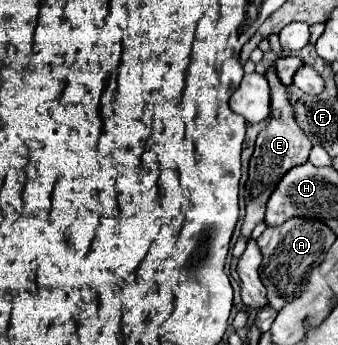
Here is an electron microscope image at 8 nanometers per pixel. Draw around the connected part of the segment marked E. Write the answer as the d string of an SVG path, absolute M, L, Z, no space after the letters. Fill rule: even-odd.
M273 66L267 68L265 78L267 78L269 88L271 88L271 116L269 116L267 126L257 136L255 152L251 156L251 162L249 162L249 178L247 178L247 188L245 188L245 220L243 220L243 228L241 228L241 234L245 238L249 238L251 230L259 222L263 222L265 204L267 204L275 184L283 178L283 174L287 170L291 170L297 164L305 164L309 158L309 152L311 152L311 142L305 136L305 132L299 130L299 124L295 124L295 116L293 116L287 88L281 84Z

